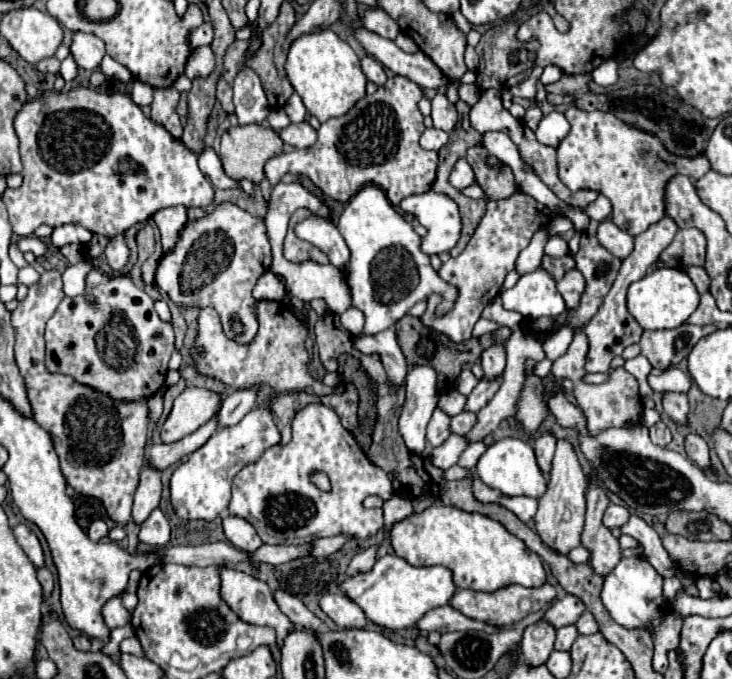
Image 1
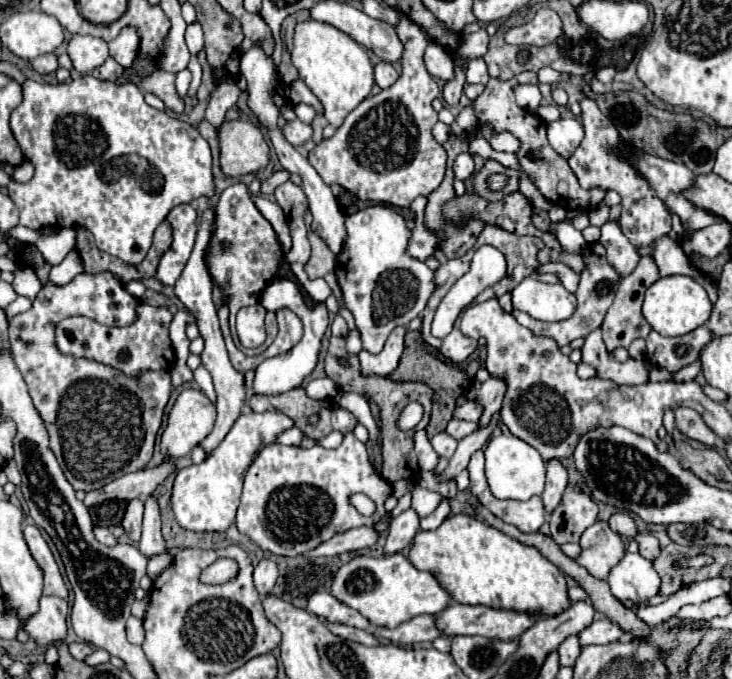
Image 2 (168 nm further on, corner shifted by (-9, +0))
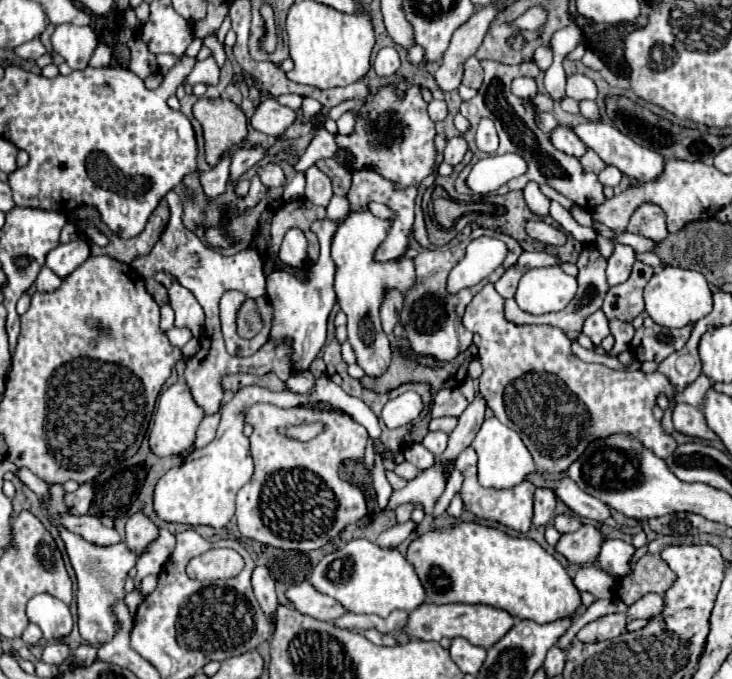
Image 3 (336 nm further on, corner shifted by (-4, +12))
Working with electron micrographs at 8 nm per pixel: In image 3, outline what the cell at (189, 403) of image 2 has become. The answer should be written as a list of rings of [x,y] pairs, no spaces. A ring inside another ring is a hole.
[[[176,382],[174,386],[166,388],[158,398],[154,426],[148,436],[152,454],[162,458],[162,456],[174,456],[190,450],[196,440],[196,428],[202,422],[202,418],[204,418],[204,412],[196,408],[196,402],[192,400],[192,394],[188,392],[188,388],[184,388],[184,382]]]

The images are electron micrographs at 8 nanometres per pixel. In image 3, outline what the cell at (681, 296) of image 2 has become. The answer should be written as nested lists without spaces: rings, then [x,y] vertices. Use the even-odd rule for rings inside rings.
[[[664,266],[658,270],[644,288],[644,302],[648,316],[666,328],[682,328],[694,324],[712,312],[712,290],[700,272]]]

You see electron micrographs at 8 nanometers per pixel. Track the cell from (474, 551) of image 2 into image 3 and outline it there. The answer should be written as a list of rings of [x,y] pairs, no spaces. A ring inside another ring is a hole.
[[[476,522],[456,524],[450,532],[436,530],[418,536],[408,546],[406,560],[414,566],[424,590],[426,602],[432,604],[486,604],[506,610],[518,620],[532,620],[536,624],[548,624],[554,620],[570,618],[580,608],[580,592],[564,566],[548,554],[538,542],[530,538],[514,538],[498,528],[488,528]]]

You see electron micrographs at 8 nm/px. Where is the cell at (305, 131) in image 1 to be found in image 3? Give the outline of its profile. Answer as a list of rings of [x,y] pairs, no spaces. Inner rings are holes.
[[[270,98],[270,100],[260,102],[254,116],[250,118],[250,126],[264,132],[264,134],[280,136],[282,132],[286,132],[288,126],[294,124],[294,120],[296,120],[294,110],[278,104],[278,100]]]

